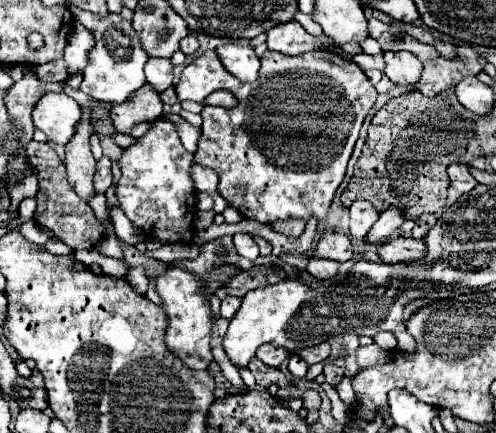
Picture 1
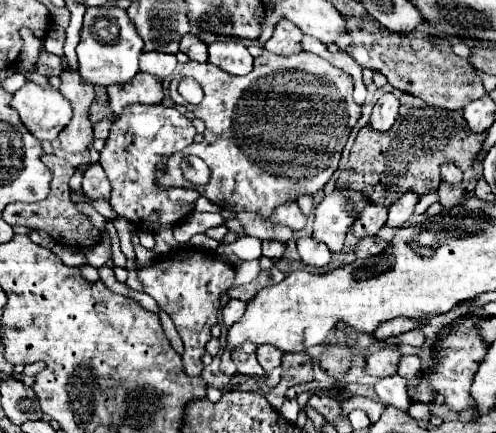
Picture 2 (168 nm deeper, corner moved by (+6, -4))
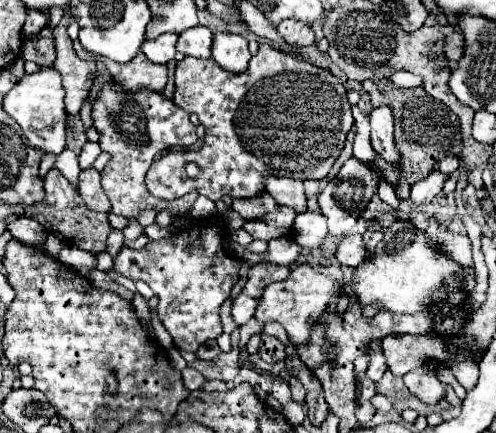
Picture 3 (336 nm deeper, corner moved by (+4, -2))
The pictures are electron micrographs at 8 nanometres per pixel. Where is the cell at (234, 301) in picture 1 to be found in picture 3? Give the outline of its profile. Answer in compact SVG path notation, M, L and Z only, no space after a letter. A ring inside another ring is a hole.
M242 293L242 295L234 301L234 305L232 305L232 317L234 317L234 321L236 321L238 325L248 323L248 321L254 317L256 307L258 307L258 299L248 297L248 295Z

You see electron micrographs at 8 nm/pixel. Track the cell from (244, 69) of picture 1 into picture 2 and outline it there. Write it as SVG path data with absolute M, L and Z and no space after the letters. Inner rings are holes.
M216 41L208 45L208 61L230 75L248 75L254 59L240 41Z

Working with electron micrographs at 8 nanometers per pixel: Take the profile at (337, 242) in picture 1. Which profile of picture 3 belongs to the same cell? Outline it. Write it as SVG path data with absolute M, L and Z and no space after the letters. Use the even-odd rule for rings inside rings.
M350 157L342 169L338 171L338 175L334 179L328 181L328 185L324 187L324 191L318 195L318 203L320 203L320 211L322 215L328 219L328 229L332 235L346 235L358 221L360 211L366 209L370 197L376 193L378 189L378 175L364 165L362 161L358 161L356 157Z

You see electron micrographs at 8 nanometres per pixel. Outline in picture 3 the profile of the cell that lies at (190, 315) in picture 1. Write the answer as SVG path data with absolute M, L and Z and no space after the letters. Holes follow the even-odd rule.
M206 219L198 221L200 225L192 225L190 229L184 229L168 239L160 241L148 241L148 245L140 251L122 247L118 257L114 259L114 271L118 275L124 275L132 281L144 281L148 287L154 291L158 297L158 317L170 337L174 339L174 345L182 351L196 351L204 341L208 339L218 339L222 335L222 323L220 323L220 305L230 297L232 287L238 281L238 269L240 269L240 259L228 255L222 245L222 229Z

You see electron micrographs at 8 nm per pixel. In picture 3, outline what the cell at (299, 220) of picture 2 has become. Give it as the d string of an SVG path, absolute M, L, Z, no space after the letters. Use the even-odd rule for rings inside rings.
M268 177L264 181L266 191L276 199L278 205L286 205L294 209L296 213L306 211L306 195L304 195L304 185L298 179L288 179L288 177Z

